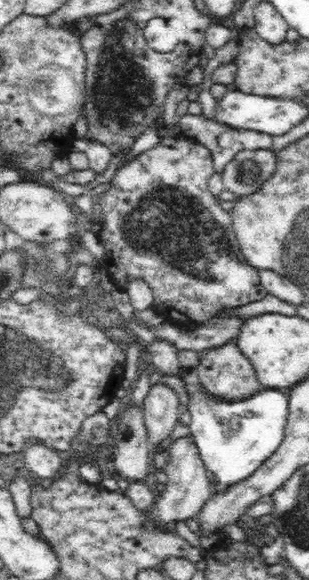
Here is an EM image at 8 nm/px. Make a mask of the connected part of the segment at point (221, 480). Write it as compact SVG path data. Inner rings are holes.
M187 370L181 380L188 396L190 436L208 474L215 475L212 478L214 493L220 494L233 484L242 483L251 477L280 447L288 417L289 393L263 388L248 399L220 400L203 392L200 378L191 370Z

